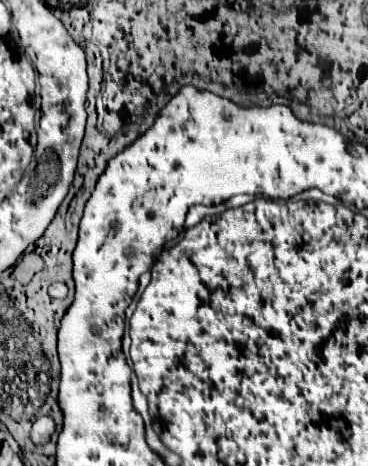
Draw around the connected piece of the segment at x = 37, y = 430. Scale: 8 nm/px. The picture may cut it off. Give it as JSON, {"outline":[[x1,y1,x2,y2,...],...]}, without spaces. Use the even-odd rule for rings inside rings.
{"outline":[[40,417,34,425,32,425,32,431,30,431,30,441,36,443,36,445,44,445,50,435,54,433,54,421,50,417]]}

